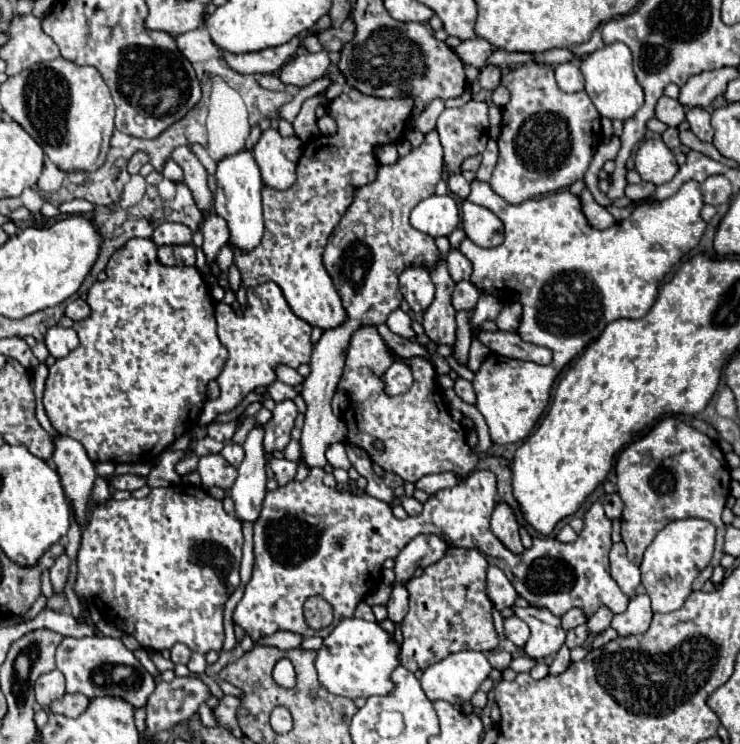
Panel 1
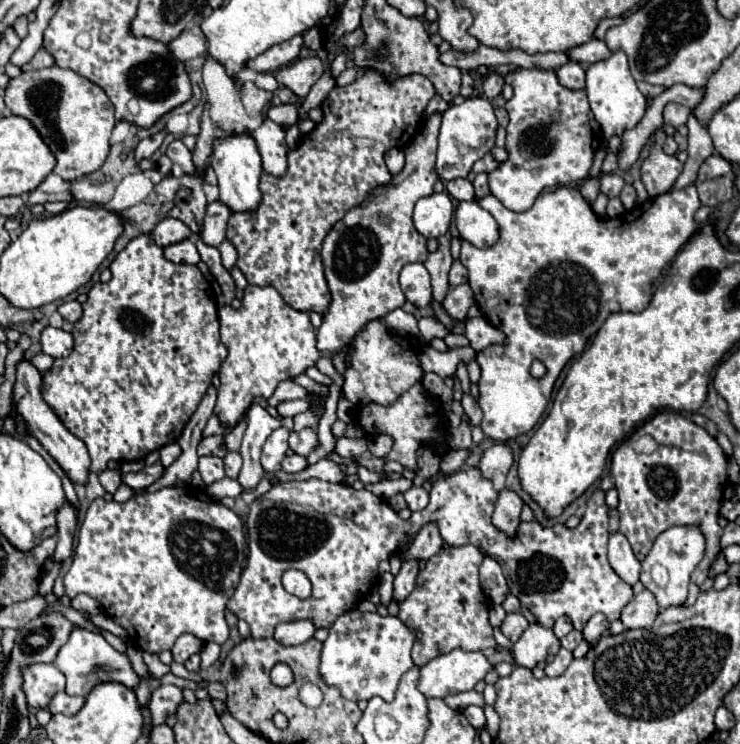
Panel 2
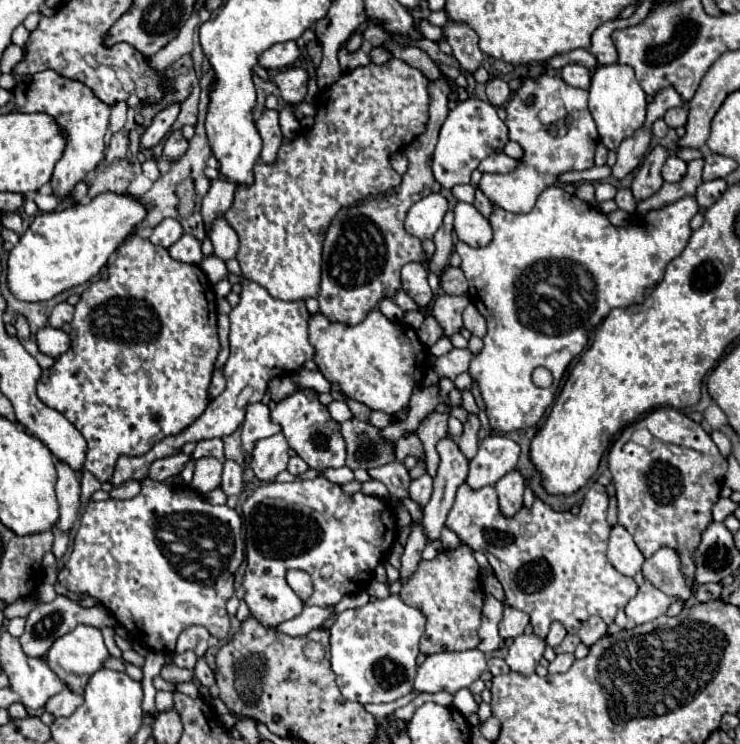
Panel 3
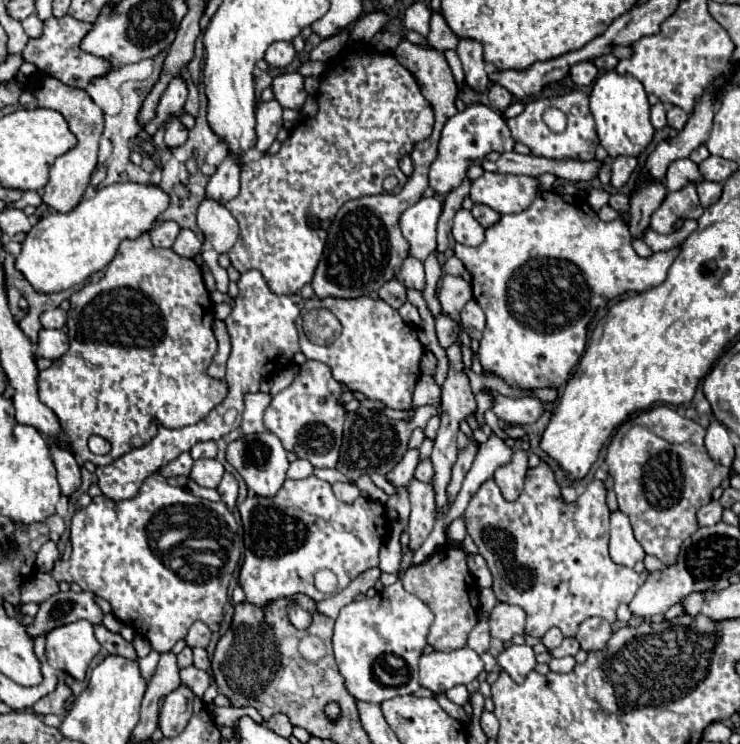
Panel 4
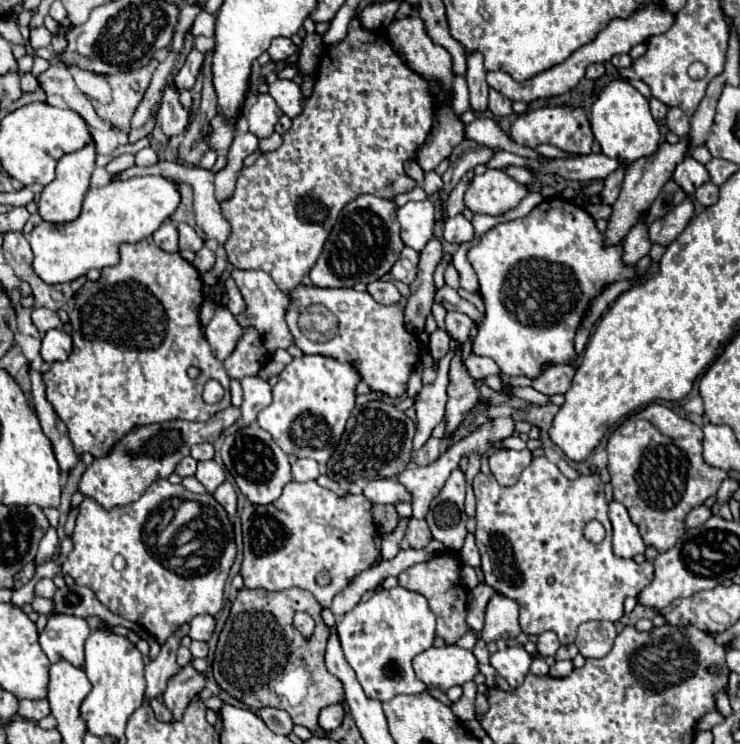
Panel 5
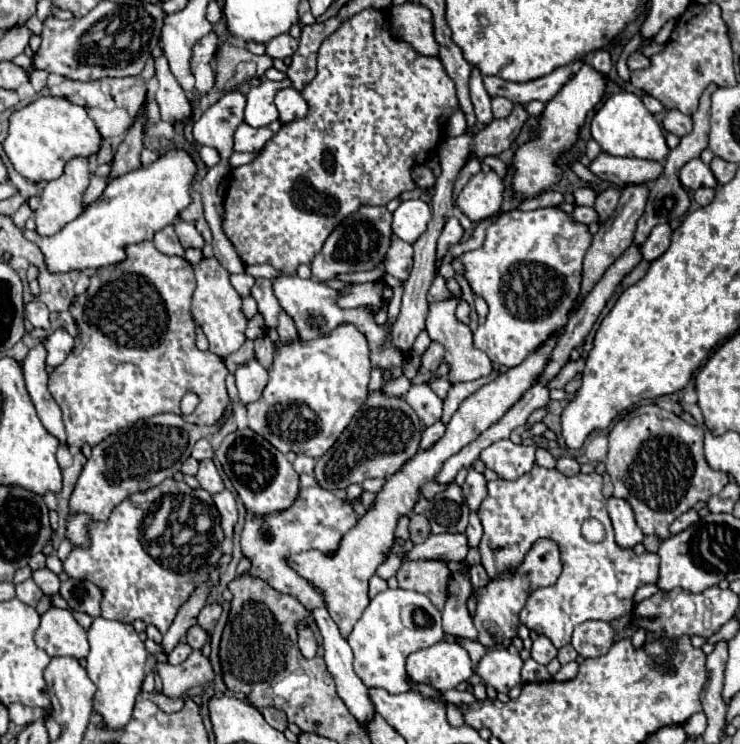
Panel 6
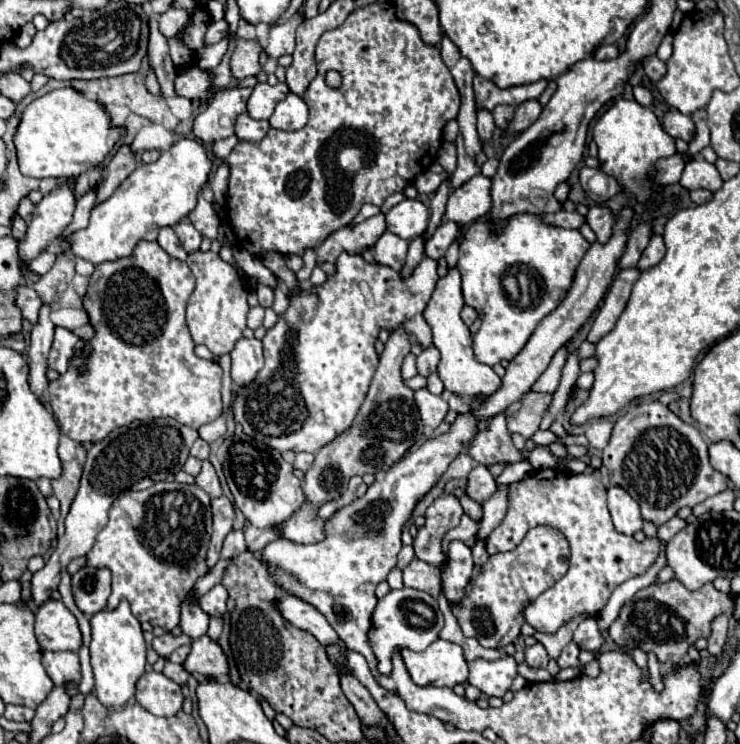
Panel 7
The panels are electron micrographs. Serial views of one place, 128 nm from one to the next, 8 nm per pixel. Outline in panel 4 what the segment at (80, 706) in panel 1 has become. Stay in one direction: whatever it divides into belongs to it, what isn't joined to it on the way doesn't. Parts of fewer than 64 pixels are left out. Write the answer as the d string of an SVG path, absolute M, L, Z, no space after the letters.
M58 682L58 688L54 692L50 692L48 696L44 696L44 700L38 700L32 708L40 716L44 716L44 714L64 716L66 714L66 702L70 696L72 696L70 686L66 686L64 682Z

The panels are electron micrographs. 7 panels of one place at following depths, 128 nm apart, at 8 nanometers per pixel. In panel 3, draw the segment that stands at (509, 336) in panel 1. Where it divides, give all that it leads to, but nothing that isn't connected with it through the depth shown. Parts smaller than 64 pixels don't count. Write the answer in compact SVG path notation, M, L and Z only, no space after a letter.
M470 304L464 310L464 328L472 332L472 336L484 338L486 336L486 320L480 316L480 312L476 310L474 304Z

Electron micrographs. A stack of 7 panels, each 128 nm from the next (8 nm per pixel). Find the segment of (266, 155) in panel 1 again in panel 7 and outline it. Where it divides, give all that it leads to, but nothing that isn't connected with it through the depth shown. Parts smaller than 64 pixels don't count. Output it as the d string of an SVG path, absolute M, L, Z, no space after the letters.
M278 82L276 86L256 84L250 98L248 98L248 114L254 120L268 120L276 108L276 104L288 94L288 86L284 82Z

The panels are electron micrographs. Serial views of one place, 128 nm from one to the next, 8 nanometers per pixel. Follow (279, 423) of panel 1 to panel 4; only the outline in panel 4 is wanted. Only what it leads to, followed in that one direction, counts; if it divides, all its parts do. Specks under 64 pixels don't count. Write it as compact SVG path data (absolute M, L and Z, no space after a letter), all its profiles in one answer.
M272 432L242 436L242 438L234 440L228 446L226 458L238 470L238 474L244 478L248 488L252 492L256 492L258 496L274 496L280 490L280 484L284 484L284 480L286 480L286 470L288 470L286 450L280 444L280 438L274 436Z

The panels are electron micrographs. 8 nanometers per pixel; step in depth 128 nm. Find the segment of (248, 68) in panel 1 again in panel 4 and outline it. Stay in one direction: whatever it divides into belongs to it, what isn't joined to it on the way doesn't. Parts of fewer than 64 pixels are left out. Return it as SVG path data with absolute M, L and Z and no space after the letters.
M274 42L268 50L264 60L268 62L268 66L272 68L284 68L288 66L296 56L296 50L292 46L292 42Z

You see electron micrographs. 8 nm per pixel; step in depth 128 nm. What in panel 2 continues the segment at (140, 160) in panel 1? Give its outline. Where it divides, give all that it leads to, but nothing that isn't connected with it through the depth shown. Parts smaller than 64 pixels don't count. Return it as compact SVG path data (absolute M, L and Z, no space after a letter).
M158 132L158 134L154 134L152 138L142 140L142 142L136 146L136 150L134 150L136 162L140 162L140 160L144 160L144 158L150 158L150 156L160 148L162 140L164 140L164 132Z

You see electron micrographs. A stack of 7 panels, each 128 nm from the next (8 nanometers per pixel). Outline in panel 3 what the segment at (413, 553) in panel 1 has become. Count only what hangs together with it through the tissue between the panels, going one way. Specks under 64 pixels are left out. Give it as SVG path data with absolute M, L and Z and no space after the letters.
M450 436L442 438L436 448L440 454L440 466L434 478L432 498L424 506L424 520L422 520L426 542L434 542L440 538L446 516L452 508L452 500L456 496L456 488L466 480L470 464Z

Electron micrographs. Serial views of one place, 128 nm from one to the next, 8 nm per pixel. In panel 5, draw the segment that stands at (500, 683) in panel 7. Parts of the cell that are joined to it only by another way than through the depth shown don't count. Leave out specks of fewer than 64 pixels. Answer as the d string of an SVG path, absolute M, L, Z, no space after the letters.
M512 646L492 654L490 664L496 668L500 676L508 680L512 688L516 688L524 682L524 676L528 674L528 668L532 664L532 656L522 646Z

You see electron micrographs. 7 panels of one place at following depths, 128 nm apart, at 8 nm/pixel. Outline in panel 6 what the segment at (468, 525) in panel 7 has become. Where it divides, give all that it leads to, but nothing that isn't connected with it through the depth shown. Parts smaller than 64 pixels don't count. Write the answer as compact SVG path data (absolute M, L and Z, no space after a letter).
M432 534L424 544L412 546L404 560L464 560L466 552L468 540L464 534Z

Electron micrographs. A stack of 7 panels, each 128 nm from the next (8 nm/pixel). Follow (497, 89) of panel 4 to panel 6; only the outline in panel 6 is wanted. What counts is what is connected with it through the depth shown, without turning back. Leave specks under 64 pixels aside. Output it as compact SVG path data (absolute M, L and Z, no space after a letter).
M500 96L492 98L492 114L494 114L494 118L510 116L512 108L514 108L514 104L508 98L500 98Z

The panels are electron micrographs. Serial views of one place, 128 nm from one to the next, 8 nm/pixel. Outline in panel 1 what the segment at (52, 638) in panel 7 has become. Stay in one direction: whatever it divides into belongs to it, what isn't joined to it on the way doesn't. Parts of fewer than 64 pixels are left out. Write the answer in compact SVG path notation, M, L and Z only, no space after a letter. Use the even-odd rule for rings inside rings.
M106 636L64 638L56 650L56 668L66 678L66 692L80 692L88 698L112 696L128 702L134 708L144 708L148 696L156 688L154 678L118 638L106 638ZM100 668L112 668L112 670L100 670Z

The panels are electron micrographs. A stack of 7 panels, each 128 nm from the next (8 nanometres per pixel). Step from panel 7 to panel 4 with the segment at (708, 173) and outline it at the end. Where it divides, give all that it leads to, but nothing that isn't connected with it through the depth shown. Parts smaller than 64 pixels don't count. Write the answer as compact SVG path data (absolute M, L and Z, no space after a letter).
M684 158L684 160L674 160L670 166L668 166L668 172L666 172L666 188L672 192L672 190L680 190L684 188L684 184L690 184L690 182L700 182L702 176L698 172L698 166Z

